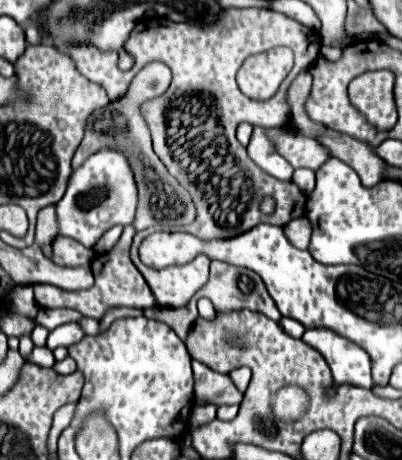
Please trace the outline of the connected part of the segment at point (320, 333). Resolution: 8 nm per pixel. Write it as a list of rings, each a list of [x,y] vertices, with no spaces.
[[[326,328],[306,330],[302,340],[326,358],[336,384],[354,384],[368,390],[374,386],[370,376],[370,358],[360,346]]]

